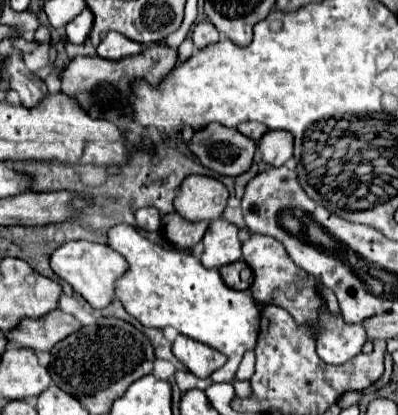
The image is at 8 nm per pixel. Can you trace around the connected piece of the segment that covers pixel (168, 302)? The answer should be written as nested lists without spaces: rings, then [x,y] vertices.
[[[127,223],[111,227],[107,231],[107,243],[129,263],[127,273],[115,281],[115,297],[123,303],[125,311],[145,327],[175,327],[181,335],[203,341],[205,345],[225,353],[229,361],[215,371],[210,379],[213,383],[231,383],[237,396],[249,397],[250,381],[237,381],[234,378],[243,353],[255,347],[259,333],[259,309],[251,293],[229,289],[221,281],[219,271],[203,267],[201,261],[187,251],[165,249],[145,239]]]

